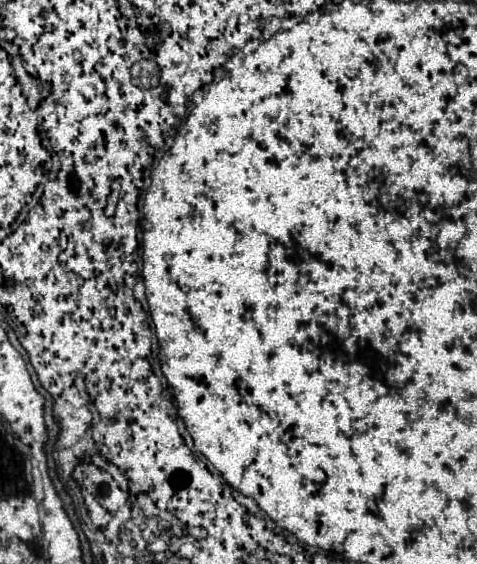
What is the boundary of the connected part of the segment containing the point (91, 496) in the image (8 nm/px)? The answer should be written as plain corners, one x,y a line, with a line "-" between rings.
84,461
74,471
76,483
81,489
84,503
96,527
108,525
108,517
116,513
128,498
128,493
121,490
118,481
96,465

